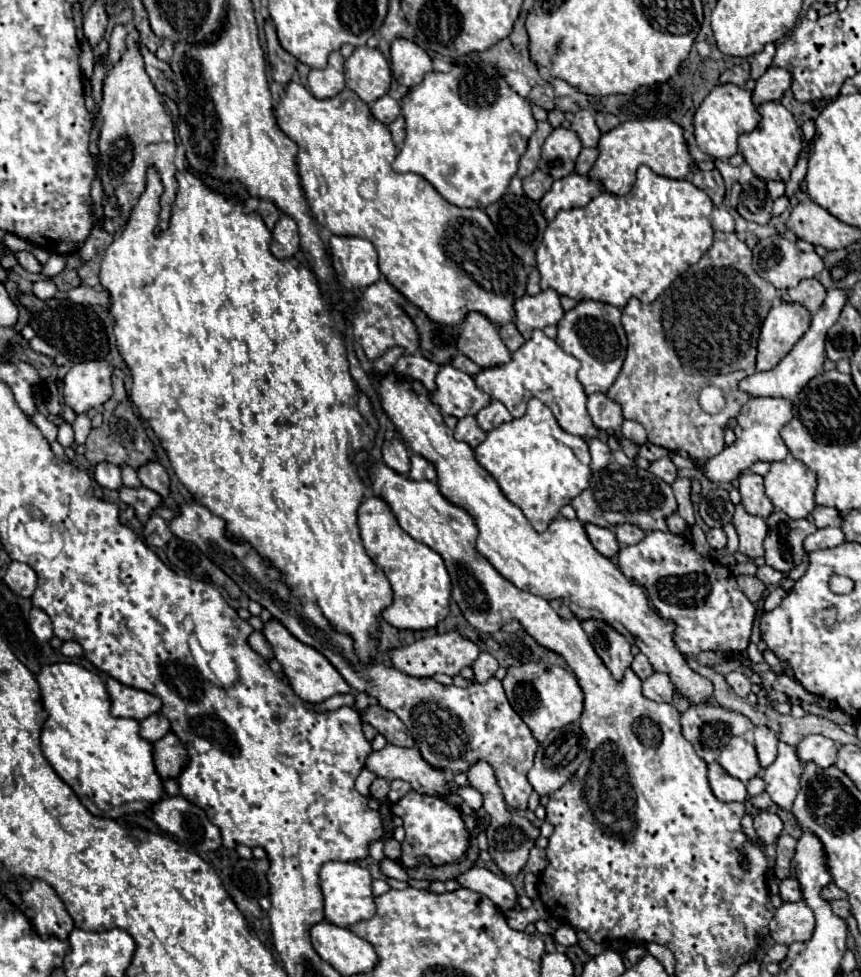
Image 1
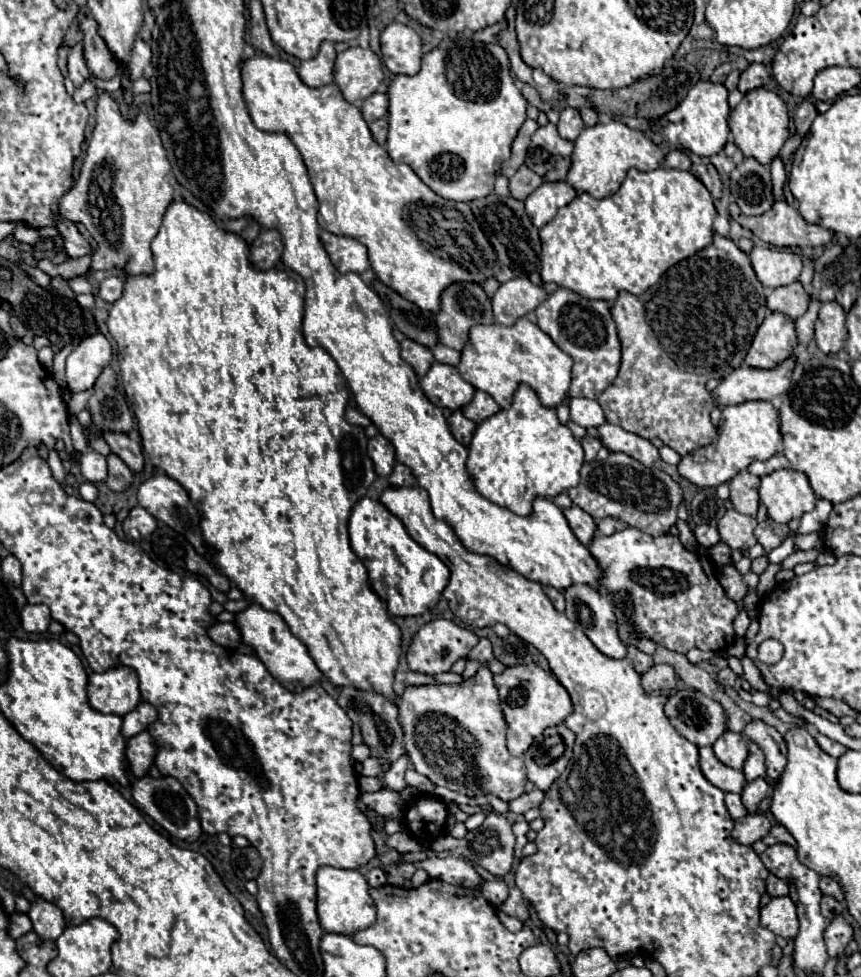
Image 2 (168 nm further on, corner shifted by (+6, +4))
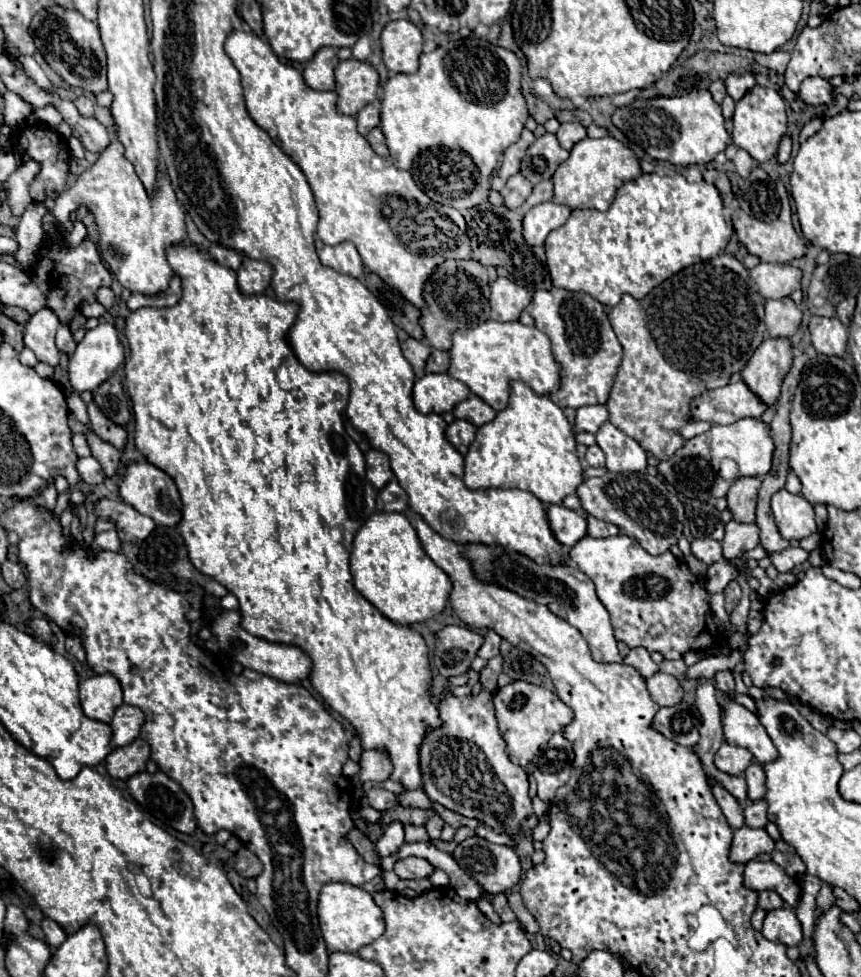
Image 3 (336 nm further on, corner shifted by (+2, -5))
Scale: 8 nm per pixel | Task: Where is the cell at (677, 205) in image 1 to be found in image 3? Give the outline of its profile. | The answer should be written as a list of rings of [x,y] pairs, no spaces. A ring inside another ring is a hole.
[[[640,173],[636,179],[626,181],[614,197],[606,213],[594,209],[574,209],[570,219],[546,237],[546,257],[552,283],[568,291],[584,291],[598,299],[602,305],[618,305],[624,293],[634,299],[646,297],[656,285],[670,275],[694,263],[718,257],[728,245],[734,229],[722,217],[722,197],[718,189],[706,181],[688,183],[684,175],[658,175]]]

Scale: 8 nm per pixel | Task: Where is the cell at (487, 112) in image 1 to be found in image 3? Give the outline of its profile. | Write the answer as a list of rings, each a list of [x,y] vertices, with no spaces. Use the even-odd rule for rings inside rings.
[[[478,37],[456,39],[420,55],[420,69],[412,75],[392,75],[382,95],[380,129],[386,137],[392,161],[412,175],[430,199],[458,211],[480,205],[488,199],[492,173],[500,167],[506,147],[518,141],[528,119],[528,107],[521,91],[522,65],[512,51]]]

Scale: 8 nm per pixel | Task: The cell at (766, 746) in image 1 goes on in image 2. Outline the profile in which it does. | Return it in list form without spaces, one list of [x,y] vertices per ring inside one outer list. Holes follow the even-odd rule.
[[[748,742],[748,750],[750,750],[750,756],[748,756],[746,764],[744,764],[746,780],[750,782],[750,780],[756,780],[756,778],[766,778],[762,748],[756,742]]]

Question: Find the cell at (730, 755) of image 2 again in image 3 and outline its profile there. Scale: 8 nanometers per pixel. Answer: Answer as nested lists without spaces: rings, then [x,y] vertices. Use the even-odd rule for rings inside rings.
[[[722,743],[722,747],[714,755],[714,765],[728,775],[744,775],[746,767],[752,763],[752,753],[744,747]]]

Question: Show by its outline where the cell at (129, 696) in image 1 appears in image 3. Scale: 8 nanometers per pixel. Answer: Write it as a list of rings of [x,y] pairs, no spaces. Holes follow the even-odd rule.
[[[104,673],[80,681],[80,705],[86,717],[110,723],[116,707],[122,705],[122,687],[118,679]]]

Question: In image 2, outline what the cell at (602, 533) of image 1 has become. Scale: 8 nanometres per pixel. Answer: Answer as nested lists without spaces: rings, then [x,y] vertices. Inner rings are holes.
[[[576,506],[566,508],[564,516],[568,518],[568,524],[570,524],[574,536],[584,546],[588,546],[594,540],[594,536],[596,536],[596,522],[594,522],[594,518],[590,514],[586,514],[582,508],[576,508]]]

